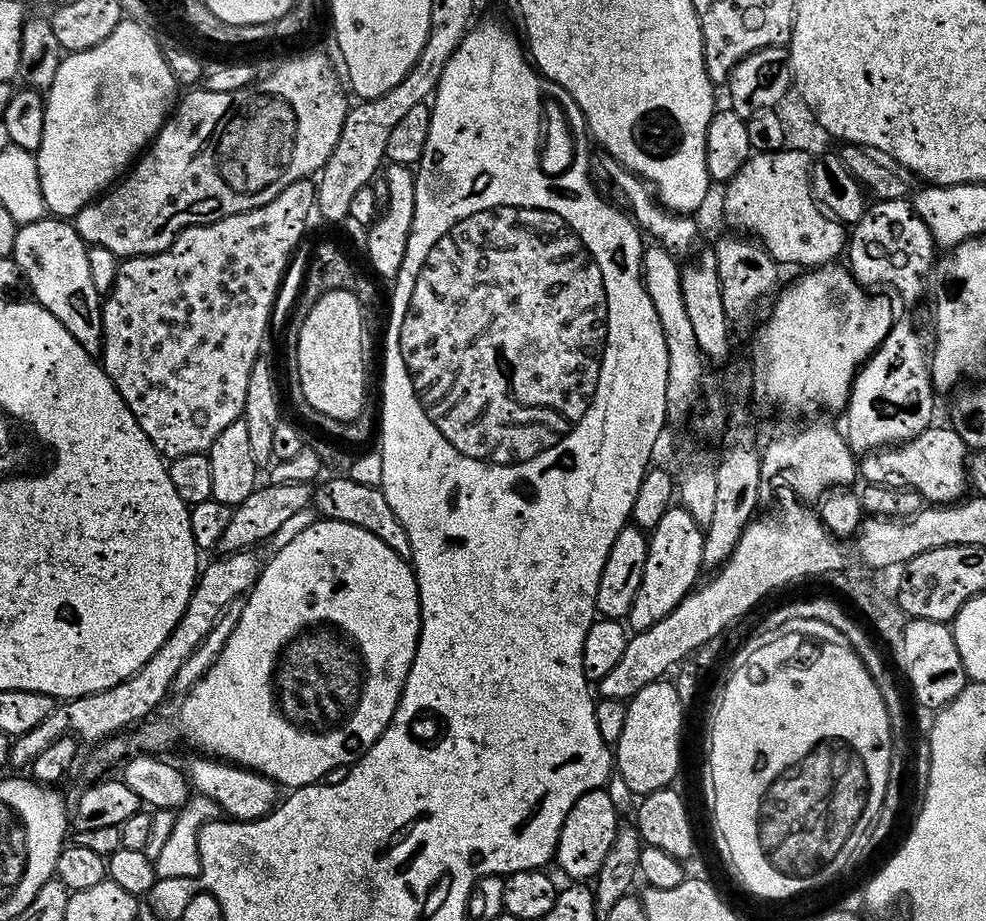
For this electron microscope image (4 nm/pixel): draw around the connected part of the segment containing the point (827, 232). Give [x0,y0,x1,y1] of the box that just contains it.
[723,147,845,270]

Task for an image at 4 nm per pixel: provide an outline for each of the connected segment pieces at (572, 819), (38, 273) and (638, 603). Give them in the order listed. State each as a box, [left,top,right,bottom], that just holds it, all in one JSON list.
[[555,788,618,882],[11,218,104,354],[626,506,704,632]]

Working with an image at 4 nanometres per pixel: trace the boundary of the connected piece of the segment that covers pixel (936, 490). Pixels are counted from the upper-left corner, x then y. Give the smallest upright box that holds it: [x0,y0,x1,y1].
[858,426,970,505]

